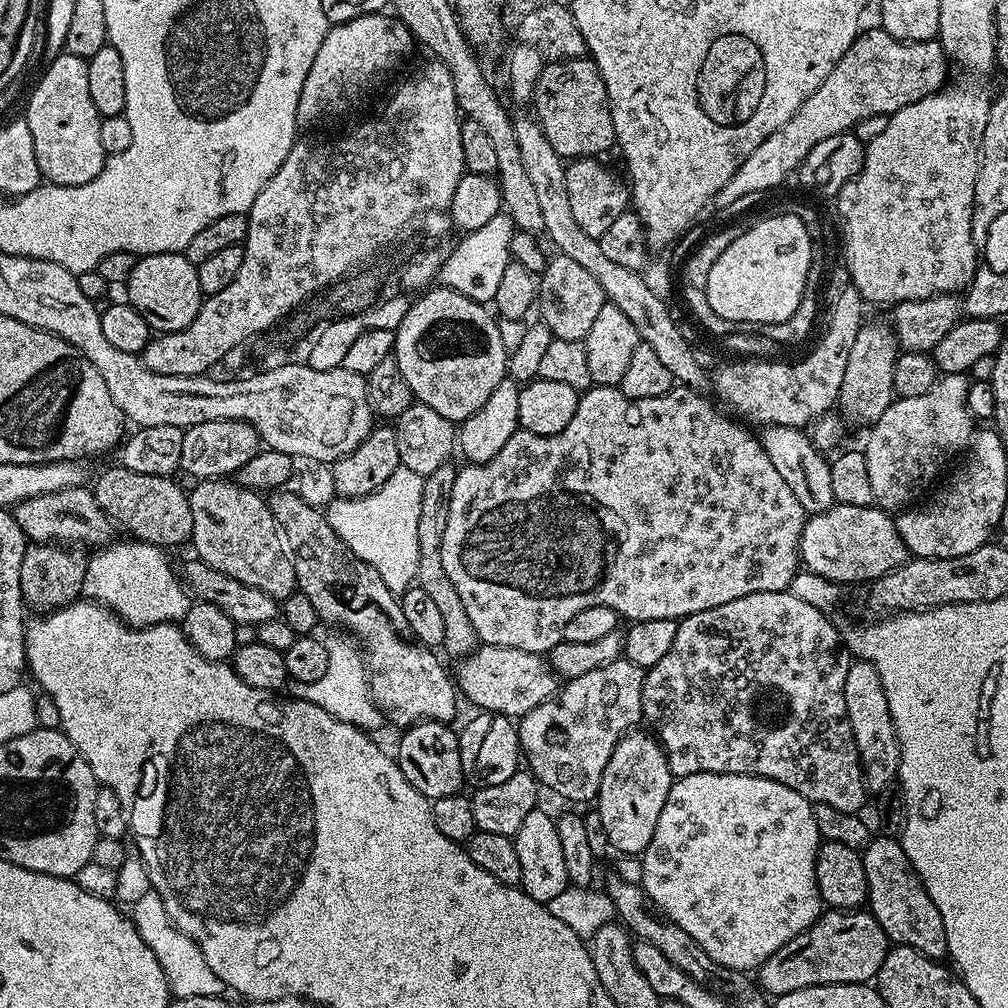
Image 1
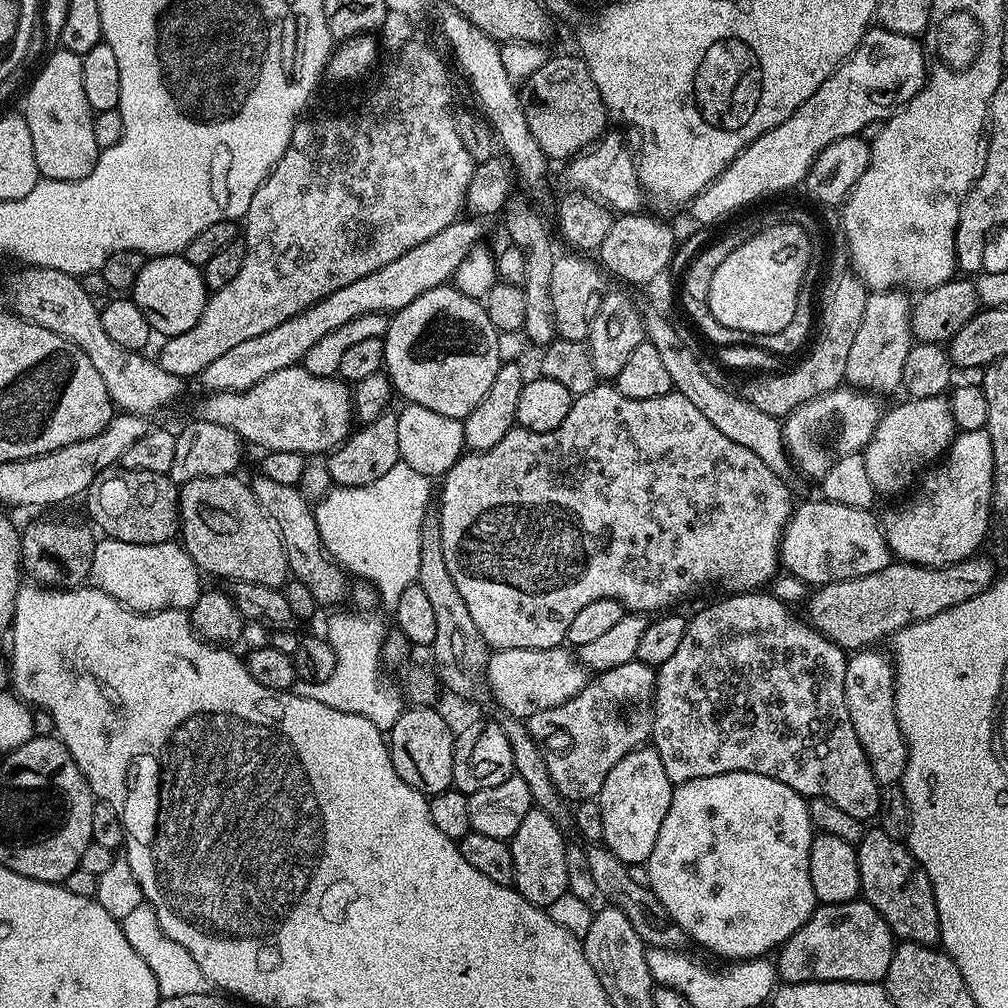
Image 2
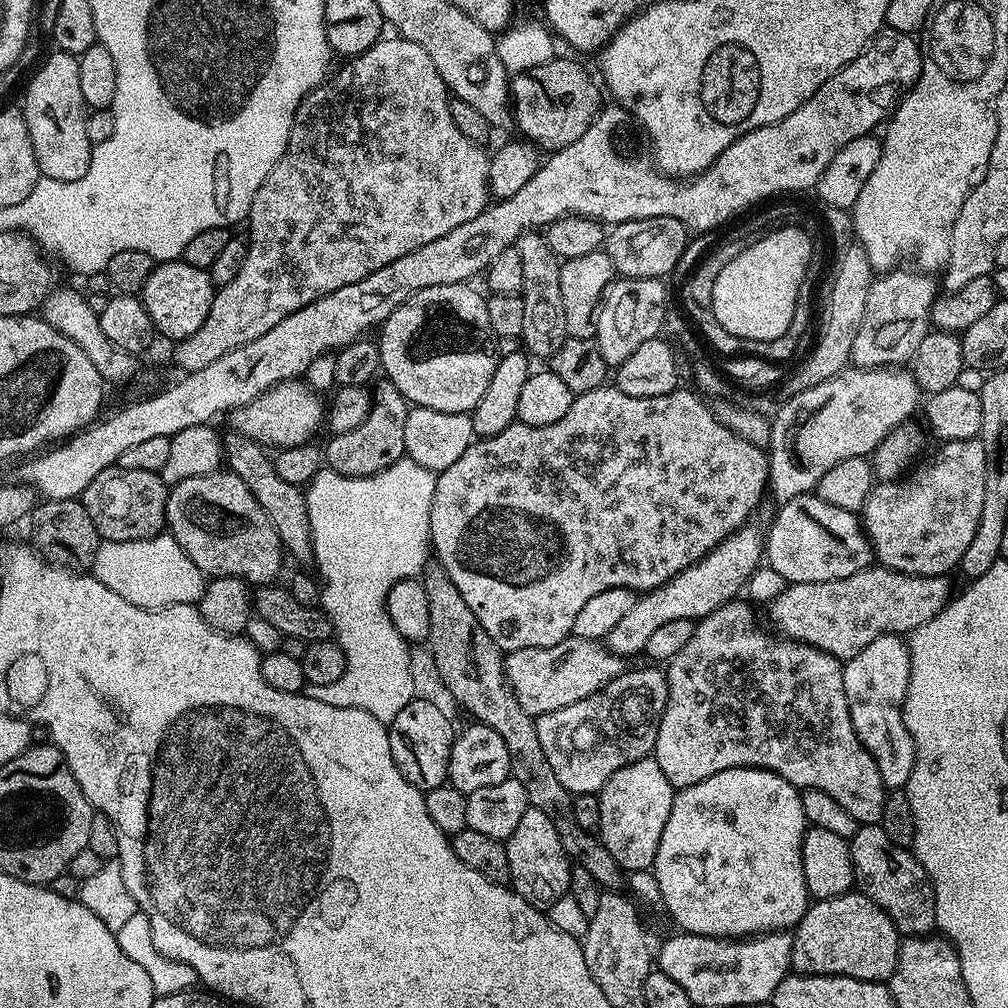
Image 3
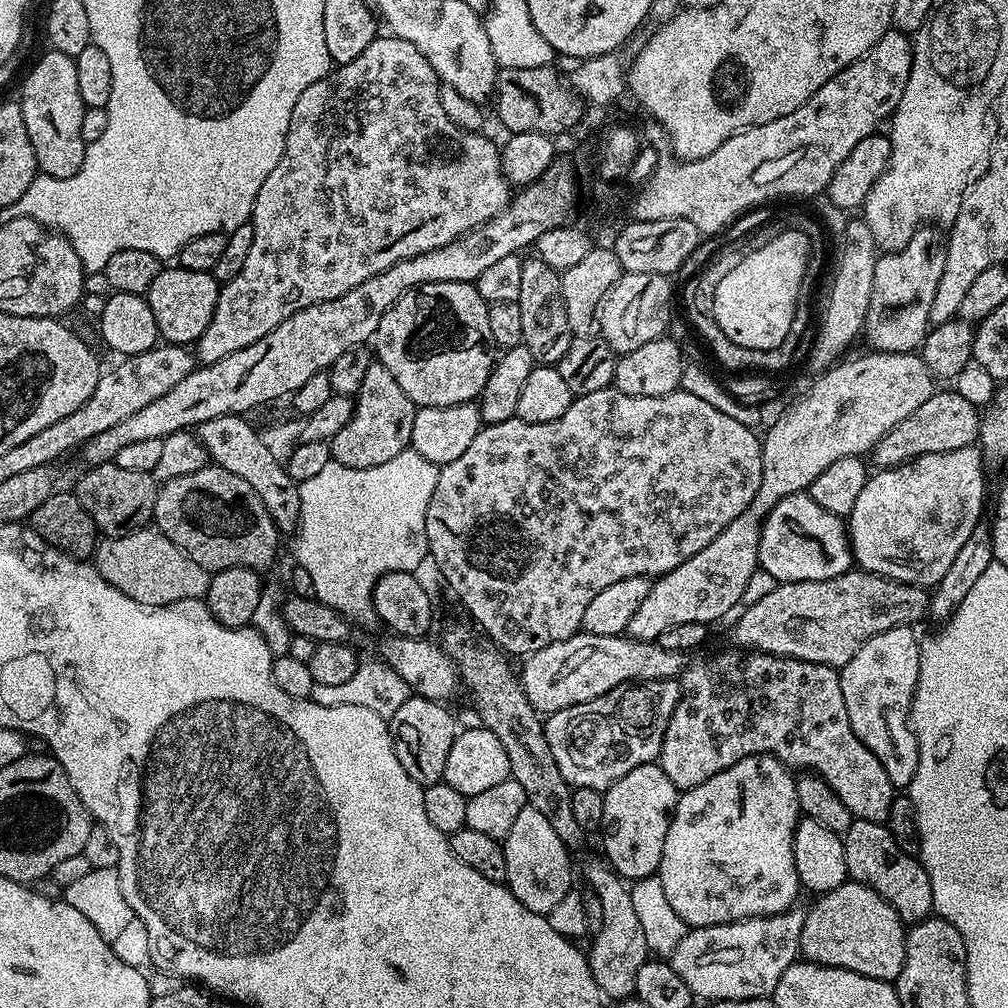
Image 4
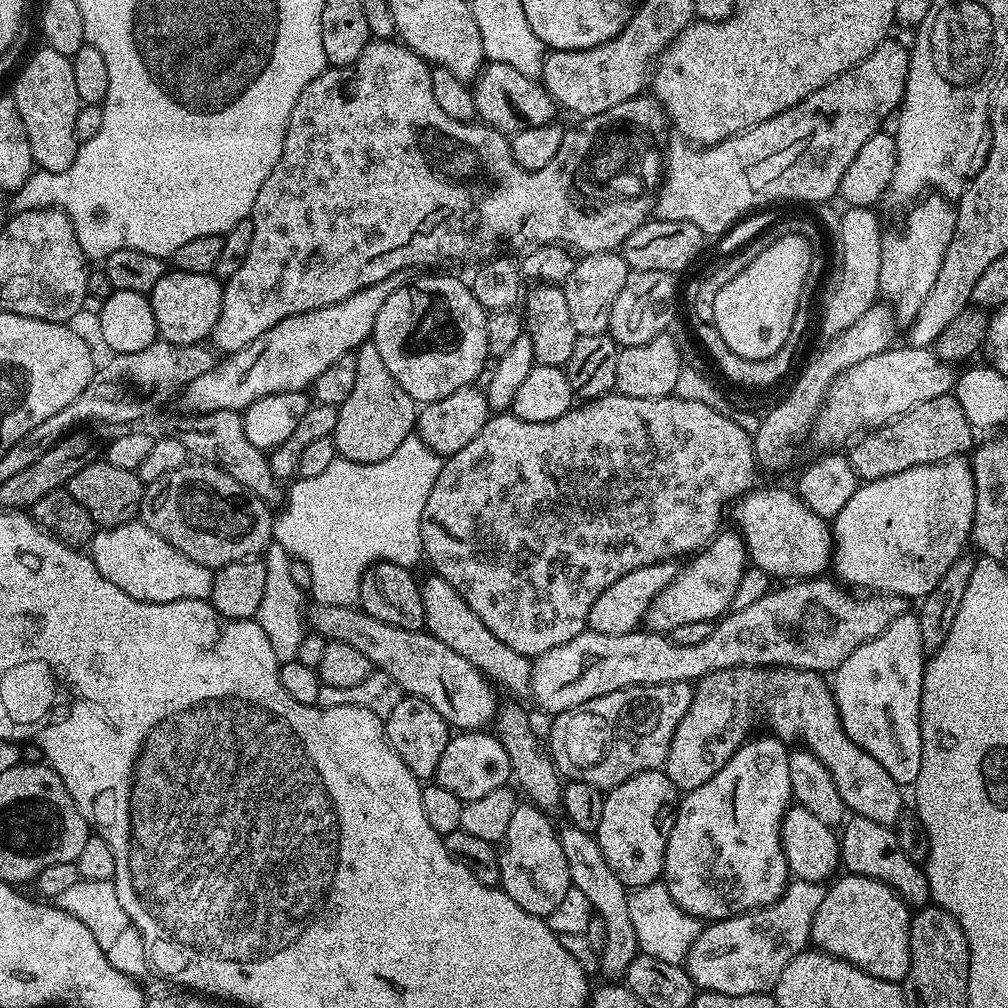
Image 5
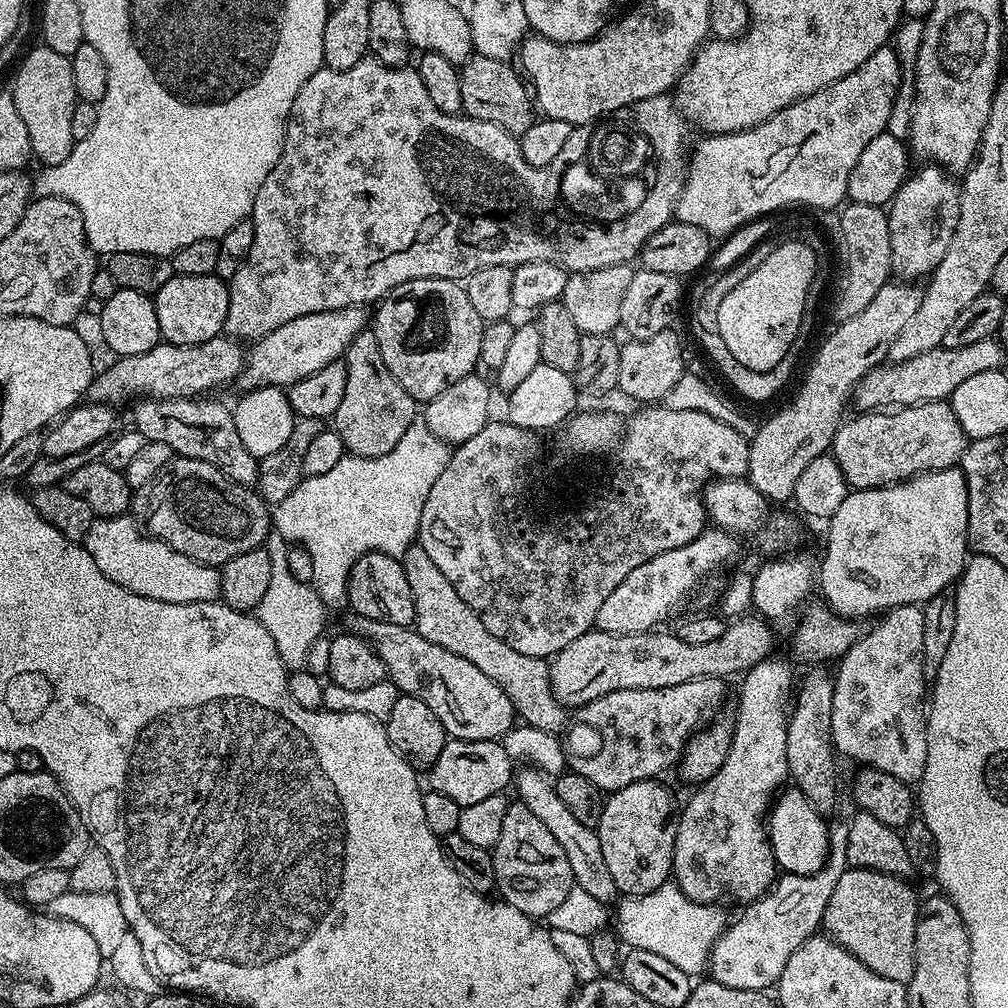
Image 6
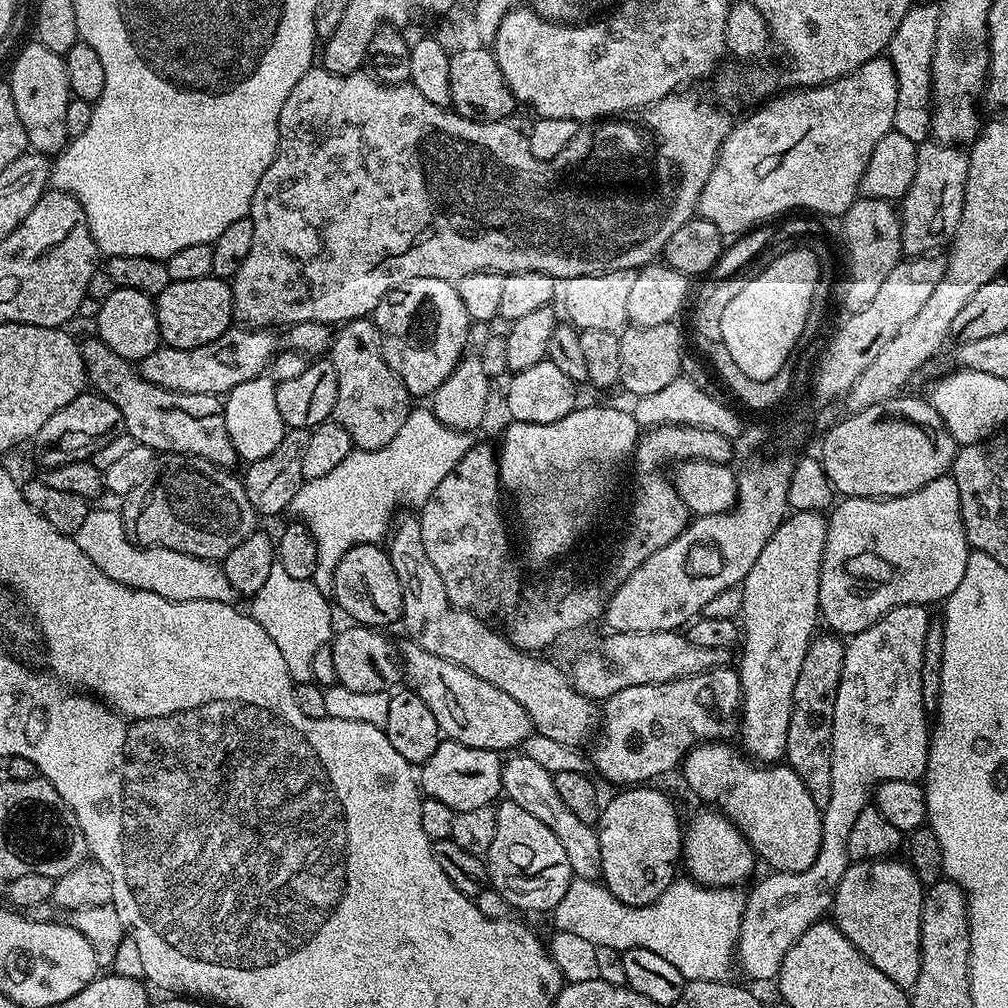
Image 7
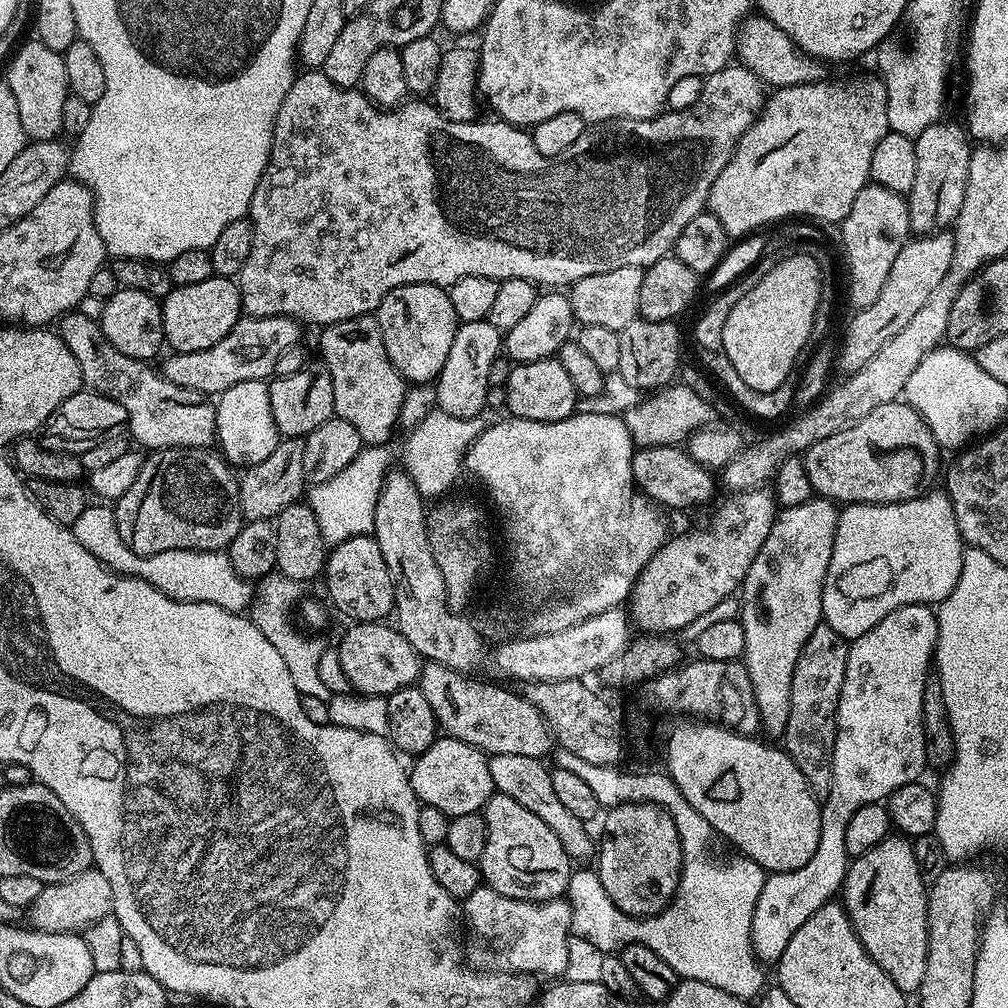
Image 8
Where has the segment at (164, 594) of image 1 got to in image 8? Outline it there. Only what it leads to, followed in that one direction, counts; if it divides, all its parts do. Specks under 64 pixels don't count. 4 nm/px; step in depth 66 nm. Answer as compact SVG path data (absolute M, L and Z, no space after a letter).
M92 502L86 510L82 510L78 522L71 526L74 538L98 562L102 562L119 576L136 576L140 580L150 582L162 594L172 600L182 602L210 602L214 606L222 606L222 610L239 612L249 611L254 591L253 581L244 580L238 570L230 562L227 551L211 552L210 550L162 550L162 554L134 554L126 542L122 542L122 534L118 534L115 511L107 503Z

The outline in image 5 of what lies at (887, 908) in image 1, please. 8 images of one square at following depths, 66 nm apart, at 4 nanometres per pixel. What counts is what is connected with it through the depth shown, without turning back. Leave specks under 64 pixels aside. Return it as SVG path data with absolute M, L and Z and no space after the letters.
M852 814L839 829L838 839L840 863L851 875L886 882L886 886L893 888L913 909L919 910L929 903L932 891L928 885L928 873L921 865L915 864L906 856L892 828L873 822L871 818Z

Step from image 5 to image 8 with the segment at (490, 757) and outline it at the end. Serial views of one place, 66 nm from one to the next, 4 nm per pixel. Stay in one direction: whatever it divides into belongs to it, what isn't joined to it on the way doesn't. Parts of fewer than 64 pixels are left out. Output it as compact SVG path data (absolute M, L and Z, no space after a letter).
M447 734L437 738L431 746L415 757L410 764L410 779L416 799L429 804L448 817L474 814L496 792L490 776L489 755L466 742Z

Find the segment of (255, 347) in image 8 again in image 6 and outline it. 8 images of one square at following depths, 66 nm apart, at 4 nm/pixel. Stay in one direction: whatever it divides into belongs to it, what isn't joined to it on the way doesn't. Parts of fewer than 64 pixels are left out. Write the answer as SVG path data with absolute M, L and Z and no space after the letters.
M227 334L210 338L210 342L198 342L194 346L161 342L154 346L154 350L146 350L146 354L130 354L113 359L113 364L101 376L99 373L93 379L87 399L98 404L120 406L123 400L135 401L137 398L200 398L219 384L231 385L244 369L245 355L245 345Z

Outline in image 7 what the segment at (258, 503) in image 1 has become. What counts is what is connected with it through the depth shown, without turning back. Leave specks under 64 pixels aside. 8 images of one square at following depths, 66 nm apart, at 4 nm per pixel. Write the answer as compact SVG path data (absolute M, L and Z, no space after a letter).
M177 452L161 455L158 464L159 468L161 464L160 473L158 468L154 479L143 489L144 501L136 512L134 539L137 544L154 548L173 548L194 558L222 562L226 554L234 550L234 546L240 545L244 539L250 538L252 532L257 531L258 514L254 506L250 506L250 498L246 498L244 481L239 475L214 466L208 460L197 456L183 456Z

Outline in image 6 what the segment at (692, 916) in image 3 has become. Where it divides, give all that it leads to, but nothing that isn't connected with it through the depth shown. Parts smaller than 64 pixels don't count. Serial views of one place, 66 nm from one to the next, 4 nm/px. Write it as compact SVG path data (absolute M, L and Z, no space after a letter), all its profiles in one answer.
M769 658L749 668L741 680L744 681L740 684L740 705L734 715L732 741L726 762L722 762L718 774L711 776L707 784L701 784L693 791L696 793L685 804L683 801L676 822L671 879L682 890L682 894L686 894L686 898L699 904L750 904L766 894L778 879L765 817L774 797L789 779L786 762L789 713L786 709L794 692L794 676L792 680L792 668L786 661Z

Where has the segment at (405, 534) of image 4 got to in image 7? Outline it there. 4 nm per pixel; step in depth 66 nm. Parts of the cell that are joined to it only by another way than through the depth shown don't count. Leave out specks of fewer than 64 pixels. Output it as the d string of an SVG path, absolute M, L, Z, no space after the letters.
M416 406L402 422L402 430L382 450L354 450L330 474L305 480L294 494L290 512L314 534L318 546L314 579L318 590L331 593L334 572L346 550L359 544L380 544L389 535L399 504L405 504L408 510L423 508L438 482L462 462L473 443L472 432L454 430L438 422L431 407Z

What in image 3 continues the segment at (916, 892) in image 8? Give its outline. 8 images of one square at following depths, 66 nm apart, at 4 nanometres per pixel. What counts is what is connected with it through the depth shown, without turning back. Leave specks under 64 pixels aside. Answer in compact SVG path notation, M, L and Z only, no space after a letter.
M858 890L843 892L841 896L809 903L806 914L794 925L792 932L791 971L801 976L849 976L859 980L887 982L894 974L902 937L894 922L870 898Z

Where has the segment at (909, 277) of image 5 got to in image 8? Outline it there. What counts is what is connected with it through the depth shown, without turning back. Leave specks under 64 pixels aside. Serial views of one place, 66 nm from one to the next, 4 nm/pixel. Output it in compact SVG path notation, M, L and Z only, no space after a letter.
M925 123L919 129L920 136L915 137L918 170L914 174L914 186L906 193L906 199L911 231L921 236L951 229L966 198L966 178L970 170L973 145L961 125L959 128L956 124L940 123Z

